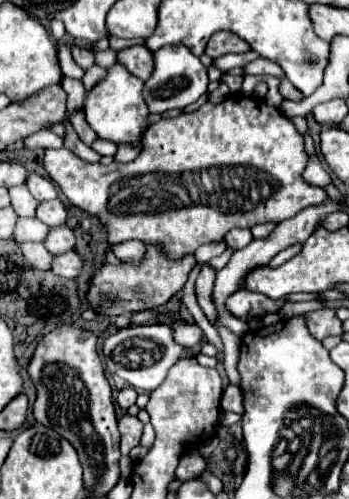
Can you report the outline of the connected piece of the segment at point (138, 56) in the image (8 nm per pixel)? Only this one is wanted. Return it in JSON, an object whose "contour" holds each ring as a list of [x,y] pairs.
{"contour":[[[144,45],[122,49],[118,53],[118,63],[124,65],[132,75],[136,75],[142,81],[146,81],[152,75],[152,69],[154,69],[152,51],[146,49]]]}

